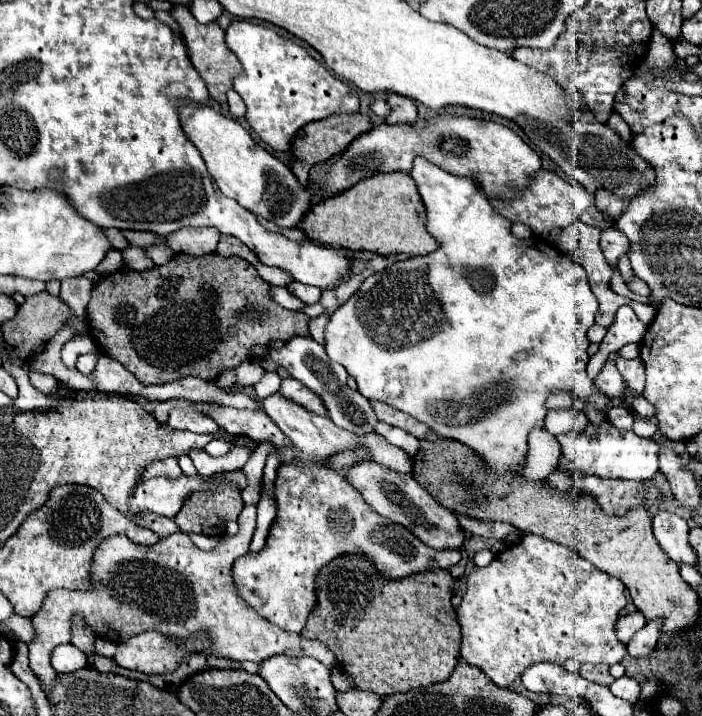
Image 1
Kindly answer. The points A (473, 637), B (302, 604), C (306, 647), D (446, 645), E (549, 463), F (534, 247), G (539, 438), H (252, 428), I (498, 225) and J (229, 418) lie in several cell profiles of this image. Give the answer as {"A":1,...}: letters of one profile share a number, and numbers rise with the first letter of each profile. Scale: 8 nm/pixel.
{"A":1,"B":2,"C":3,"D":4,"E":5,"F":6,"G":5,"H":7,"I":6,"J":7}

